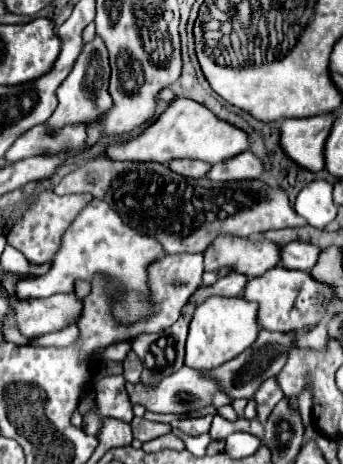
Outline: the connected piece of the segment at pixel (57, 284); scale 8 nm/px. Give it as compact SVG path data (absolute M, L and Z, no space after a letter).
M92 200L90 206L86 206L78 218L70 224L62 238L62 248L52 260L50 272L44 276L26 276L16 286L16 296L20 300L28 298L48 298L58 292L72 292L76 280L90 282L96 272L104 272L112 278L112 284L124 284L126 296L120 296L120 300L114 304L112 312L114 316L124 322L136 322L138 318L144 318L150 314L150 304L146 302L148 286L146 286L146 266L152 264L152 260L160 258L162 246L152 236L142 236L134 228L130 228L122 218L102 200Z

